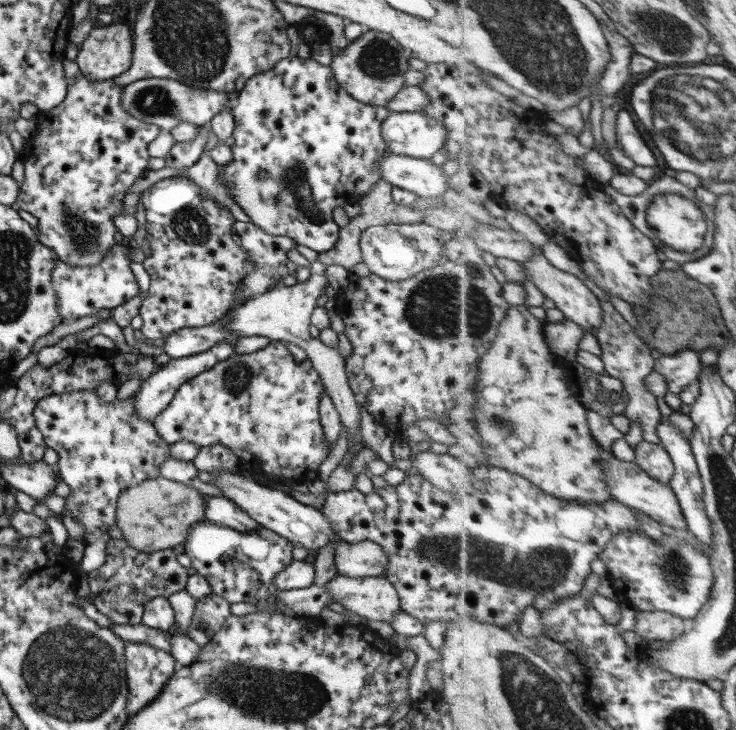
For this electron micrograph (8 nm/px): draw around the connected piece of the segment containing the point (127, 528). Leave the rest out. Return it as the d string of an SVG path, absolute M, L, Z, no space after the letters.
M154 478L124 490L117 500L116 525L131 548L147 554L172 549L186 543L194 523L206 519L204 502L207 496L188 484L166 478Z

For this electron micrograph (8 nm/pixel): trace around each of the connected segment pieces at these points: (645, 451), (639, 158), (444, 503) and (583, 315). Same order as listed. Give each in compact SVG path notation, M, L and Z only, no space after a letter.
M645 441L637 447L635 453L635 462L640 464L645 472L663 484L672 485L677 474L676 466L663 445Z
M626 109L618 112L616 130L618 144L626 156L642 166L656 166L658 164L654 150L644 140L644 136L640 134L632 114Z
M493 466L492 470L490 470L490 482L498 482L498 504L496 506L492 506L492 504L488 504L484 500L479 500L471 492L470 494L443 492L435 488L430 482L427 482L421 475L406 475L404 480L402 480L402 484L375 488L371 494L362 494L362 492L356 489L329 494L324 500L321 511L324 517L332 523L336 534L340 535L346 543L374 542L386 552L389 564L384 568L383 576L397 590L402 611L406 611L406 613L414 616L414 618L417 618L424 624L436 620L454 621L462 618L463 615L467 615L468 618L476 616L480 622L508 627L517 618L521 620L524 610L530 604L541 611L550 607L550 605L554 605L554 603L558 603L558 601L562 601L564 597L580 594L586 588L586 578L592 574L592 562L602 557L603 553L609 548L608 544L611 544L611 541L620 532L636 530L636 528L642 530L640 516L632 510L631 506L615 499L606 502L602 501L602 503L598 501L560 499L551 493L546 493L539 485L534 484L527 477L522 477L504 468Z
M543 253L534 255L530 261L523 262L523 266L526 279L534 282L547 298L555 301L558 309L565 314L566 318L580 323L586 329L586 332L591 332L595 336L600 334L600 327L604 326L604 308L602 308L600 298L584 284L582 278L556 268Z

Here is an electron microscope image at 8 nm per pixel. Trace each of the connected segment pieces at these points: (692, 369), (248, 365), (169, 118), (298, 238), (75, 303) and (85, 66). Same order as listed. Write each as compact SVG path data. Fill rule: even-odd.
M692 348L676 355L663 354L656 362L656 370L662 372L670 384L670 391L682 394L682 390L699 380L704 369L702 352Z
M272 340L266 347L249 354L234 354L216 362L210 370L186 380L173 396L171 403L157 414L153 426L161 440L168 445L190 442L199 448L221 445L228 448L240 462L256 464L270 478L299 479L318 473L327 459L327 445L323 442L320 419L320 398L325 392L320 373L312 361L294 359L286 344Z
M146 78L127 84L122 88L122 107L133 119L159 126L170 131L180 122L205 126L222 108L228 106L228 91L216 91L186 86L178 80Z
M295 53L280 60L271 70L252 76L237 96L238 104L231 109L235 142L230 148L234 158L230 164L219 166L220 177L232 191L232 198L251 222L268 234L287 236L296 244L308 246L318 253L332 250L341 231L341 226L333 219L334 208L357 201L382 179L376 170L376 161L392 153L382 138L382 121L391 111L352 98L340 88L331 66L322 66ZM261 170L268 174L264 179L258 178Z
M120 242L114 244L110 254L98 266L70 266L56 258L52 270L52 285L58 297L58 313L64 321L75 321L84 316L109 313L122 306L138 292L138 283L130 269L130 258Z
M125 22L94 27L75 60L83 76L96 82L127 72L132 67L132 36Z

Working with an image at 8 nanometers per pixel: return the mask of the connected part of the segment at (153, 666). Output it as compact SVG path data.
M131 641L126 642L124 654L129 689L126 709L136 714L163 694L168 678L177 670L176 659L160 648Z

